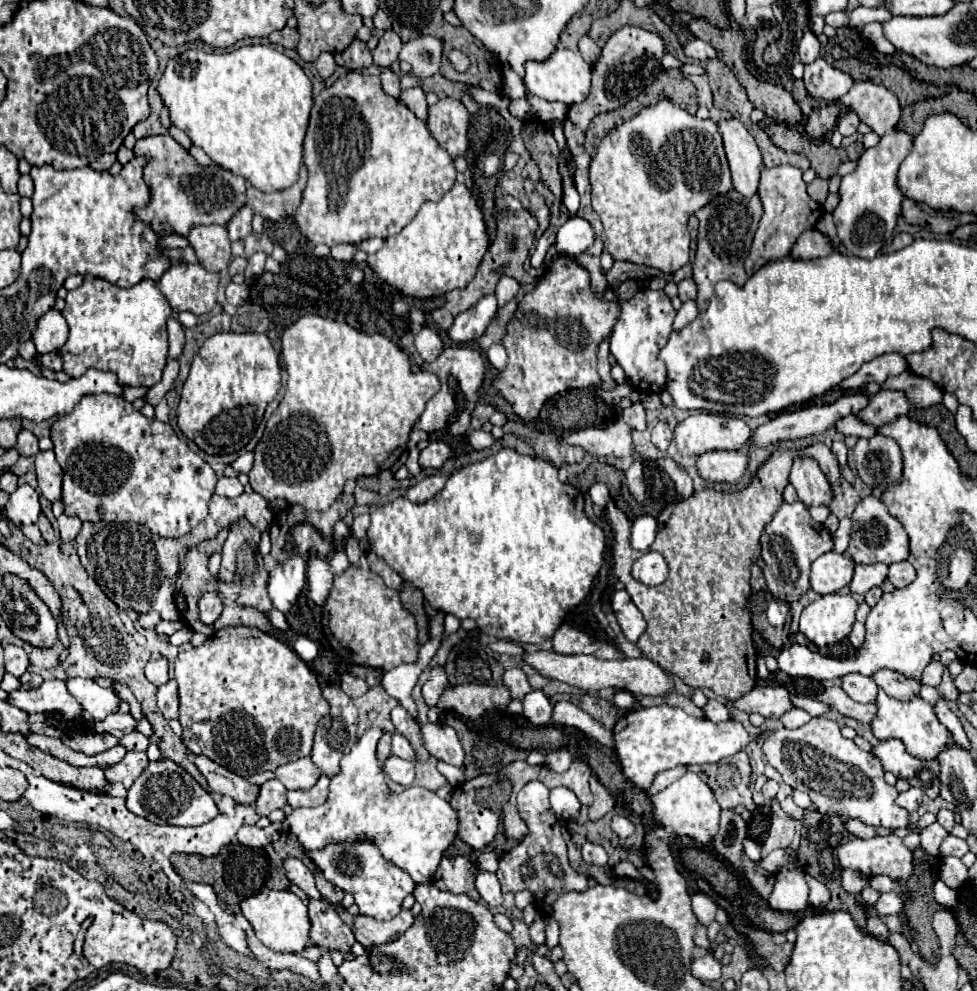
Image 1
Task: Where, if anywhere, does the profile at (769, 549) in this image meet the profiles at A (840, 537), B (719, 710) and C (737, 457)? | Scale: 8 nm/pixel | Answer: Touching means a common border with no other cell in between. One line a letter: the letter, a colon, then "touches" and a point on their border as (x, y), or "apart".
A: touches (832, 541)
B: apart
C: apart

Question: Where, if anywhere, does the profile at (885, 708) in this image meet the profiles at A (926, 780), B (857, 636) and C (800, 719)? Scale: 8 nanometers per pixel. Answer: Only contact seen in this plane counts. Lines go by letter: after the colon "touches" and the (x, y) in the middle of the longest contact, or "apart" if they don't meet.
A: touches (908, 751)
B: apart
C: apart

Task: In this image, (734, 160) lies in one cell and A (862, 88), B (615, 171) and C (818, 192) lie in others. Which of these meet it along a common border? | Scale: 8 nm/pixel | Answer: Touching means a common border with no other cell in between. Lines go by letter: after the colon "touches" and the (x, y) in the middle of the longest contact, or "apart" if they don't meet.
A: apart
B: touches (726, 156)
C: apart

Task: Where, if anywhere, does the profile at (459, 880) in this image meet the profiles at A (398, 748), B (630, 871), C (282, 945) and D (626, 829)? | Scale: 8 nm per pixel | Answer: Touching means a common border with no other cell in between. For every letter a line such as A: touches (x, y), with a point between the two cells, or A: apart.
A: apart
B: apart
C: apart
D: apart

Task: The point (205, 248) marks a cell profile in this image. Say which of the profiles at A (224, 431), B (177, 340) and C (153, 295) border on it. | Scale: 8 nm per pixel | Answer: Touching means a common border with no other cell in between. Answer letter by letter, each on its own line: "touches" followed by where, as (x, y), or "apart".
A: apart
B: apart
C: apart

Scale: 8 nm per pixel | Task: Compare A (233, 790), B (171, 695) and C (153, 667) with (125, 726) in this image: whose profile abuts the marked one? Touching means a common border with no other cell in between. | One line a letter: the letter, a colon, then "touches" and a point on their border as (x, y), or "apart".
A: apart
B: apart
C: apart

